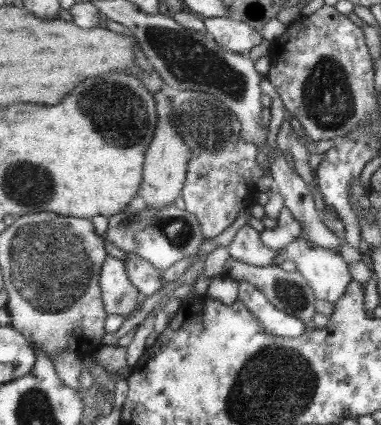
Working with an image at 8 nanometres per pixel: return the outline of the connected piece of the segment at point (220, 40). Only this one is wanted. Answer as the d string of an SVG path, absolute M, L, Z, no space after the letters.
M211 17L203 19L205 32L219 48L235 54L243 54L263 41L258 31L236 18Z

